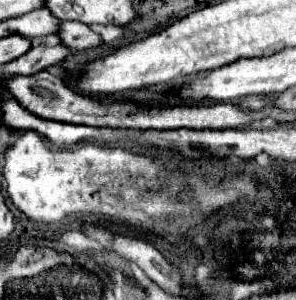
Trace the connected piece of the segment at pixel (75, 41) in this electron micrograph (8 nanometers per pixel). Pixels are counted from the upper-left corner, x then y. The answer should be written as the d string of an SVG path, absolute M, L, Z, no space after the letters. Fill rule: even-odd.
M63 21L61 29L59 29L59 37L63 41L63 45L75 49L89 49L89 47L97 47L103 43L101 35L91 31L85 23L81 21Z

